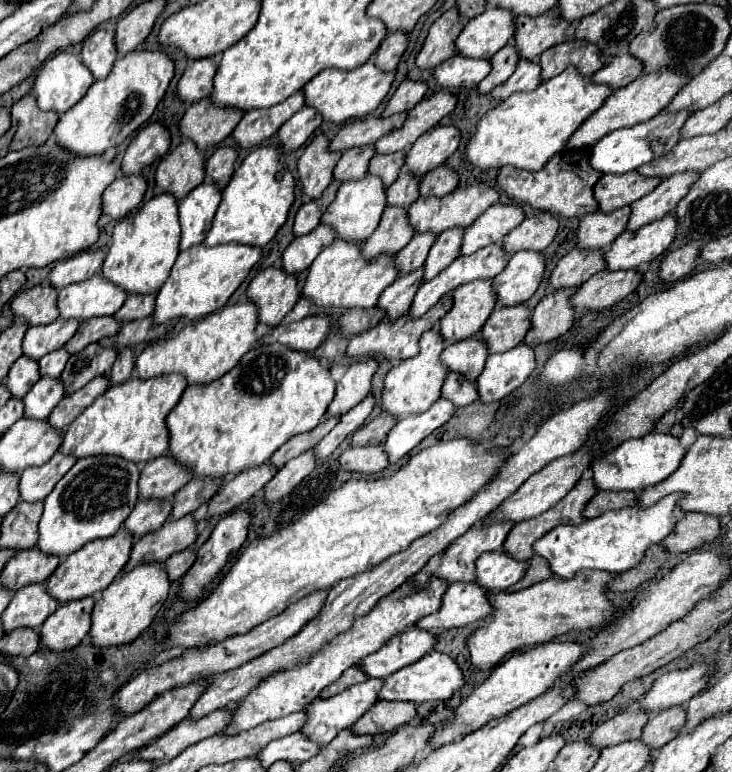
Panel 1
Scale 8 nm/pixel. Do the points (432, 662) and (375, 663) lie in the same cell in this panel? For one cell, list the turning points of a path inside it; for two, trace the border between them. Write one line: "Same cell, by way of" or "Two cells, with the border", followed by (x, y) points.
Two cells, with the border (385, 679), (390, 674), (410, 664), (414, 664), (414, 662), (428, 654), (429, 651), (435, 649)

